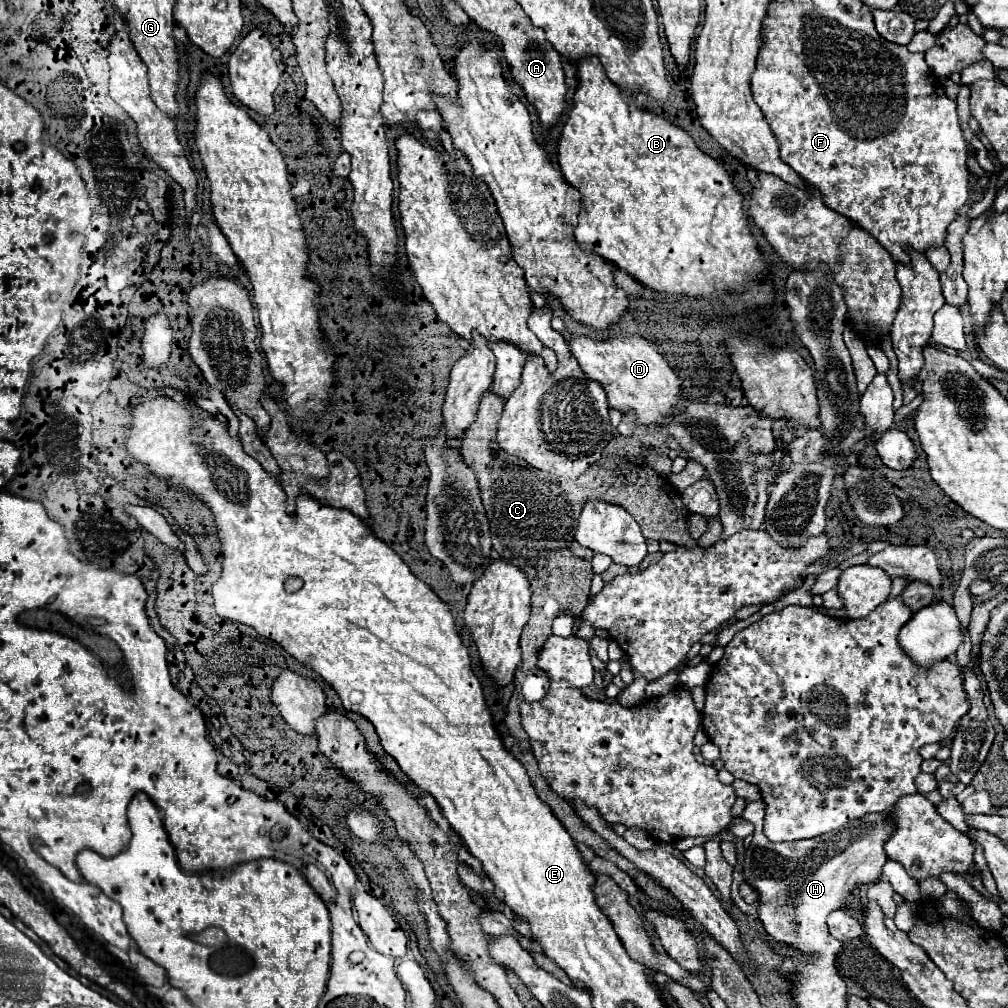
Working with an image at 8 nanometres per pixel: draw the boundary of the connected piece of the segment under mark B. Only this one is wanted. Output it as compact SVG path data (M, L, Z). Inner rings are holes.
M586 55L578 61L576 65L576 77L578 77L578 85L574 89L574 99L572 99L572 109L568 113L566 123L562 125L562 133L558 139L558 165L566 177L566 181L570 185L574 185L580 191L580 213L578 213L578 223L574 227L574 237L576 241L580 241L580 245L584 245L584 249L592 249L594 253L598 253L600 257L616 263L620 269L624 269L626 273L630 273L634 279L638 279L642 285L656 289L656 291L668 291L674 295L702 295L702 297L712 297L712 299L720 299L722 303L726 303L726 313L736 313L738 309L744 307L768 307L774 295L774 289L770 283L760 283L760 275L766 273L766 263L756 247L756 241L748 229L746 217L742 215L742 195L736 191L736 187L732 185L728 173L724 171L724 167L720 167L710 155L702 153L698 149L698 145L694 143L694 139L678 125L674 125L668 117L658 115L654 111L642 109L634 103L634 97L628 97L620 87L616 87L604 73L604 67L600 65L596 55Z

